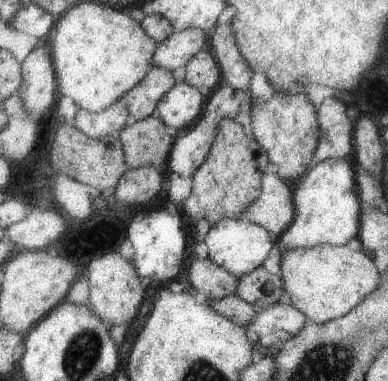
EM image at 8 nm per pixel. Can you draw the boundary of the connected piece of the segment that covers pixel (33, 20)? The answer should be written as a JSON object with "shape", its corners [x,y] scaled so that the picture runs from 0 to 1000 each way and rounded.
{"shape":[[[64,10],[46,16],[41,37],[28,47],[26,63],[62,89],[88,94],[88,100],[119,100],[129,79],[142,68],[149,47],[98,21],[90,10]]]}

